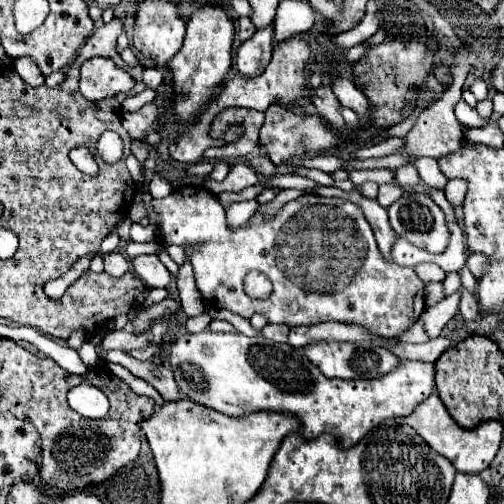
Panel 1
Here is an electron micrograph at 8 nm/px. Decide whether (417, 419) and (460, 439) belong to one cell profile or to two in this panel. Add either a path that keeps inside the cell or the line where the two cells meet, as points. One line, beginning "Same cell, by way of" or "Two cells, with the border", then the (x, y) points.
Same cell, by way of (439, 430)

